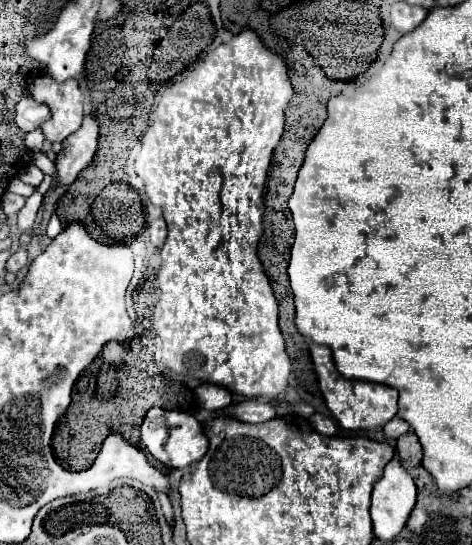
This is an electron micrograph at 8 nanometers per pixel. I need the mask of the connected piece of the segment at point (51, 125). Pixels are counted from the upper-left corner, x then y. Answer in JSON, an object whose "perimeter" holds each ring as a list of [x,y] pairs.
{"perimeter":[[[39,75],[33,79],[29,93],[37,101],[47,103],[47,107],[51,109],[51,119],[41,125],[45,141],[61,143],[73,131],[77,131],[83,119],[83,99],[85,99],[77,81],[69,79],[57,83],[49,79],[49,75]]]}

